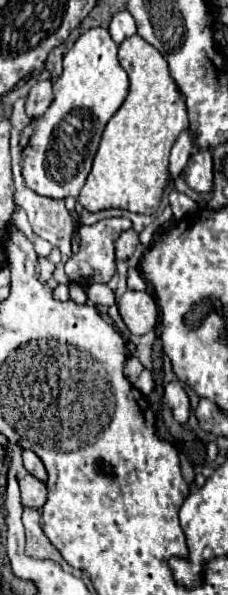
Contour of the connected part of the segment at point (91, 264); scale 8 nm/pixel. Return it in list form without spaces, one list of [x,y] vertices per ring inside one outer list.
[[[112,217],[107,220],[99,220],[91,226],[80,226],[77,233],[79,237],[79,252],[76,252],[67,260],[65,272],[75,284],[91,284],[91,282],[103,282],[107,284],[111,276],[116,272],[115,242],[121,232],[132,228],[132,222],[125,217]]]

